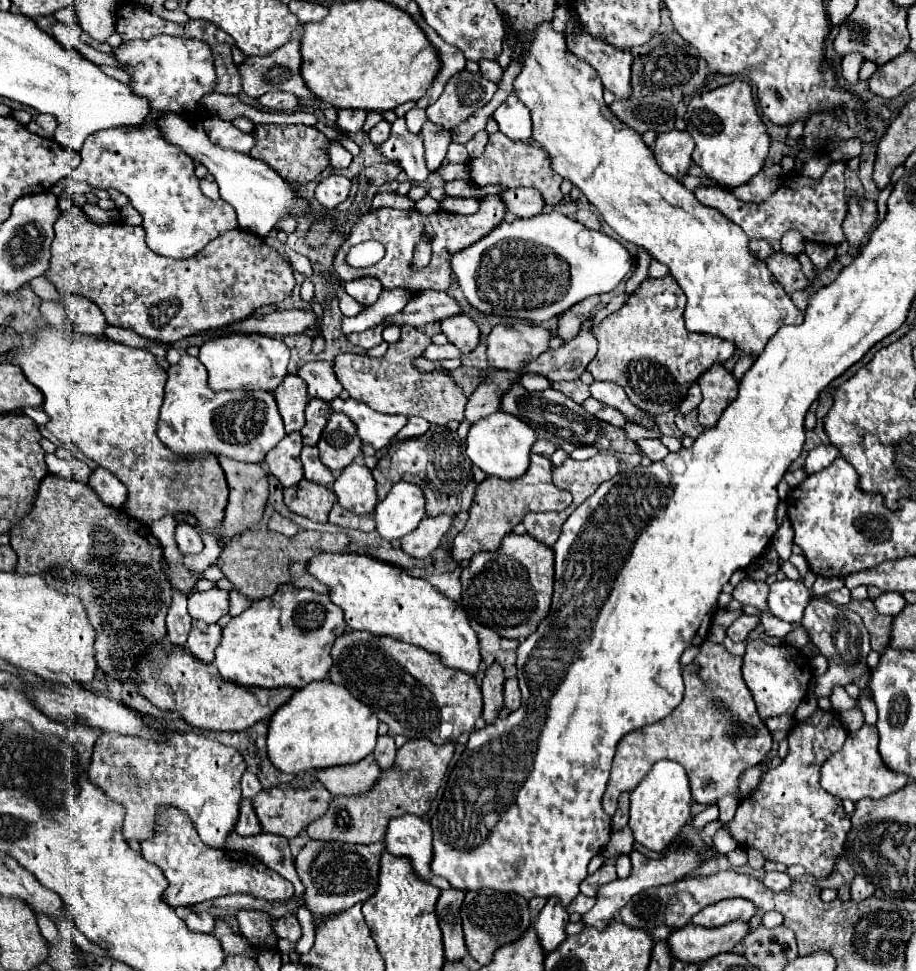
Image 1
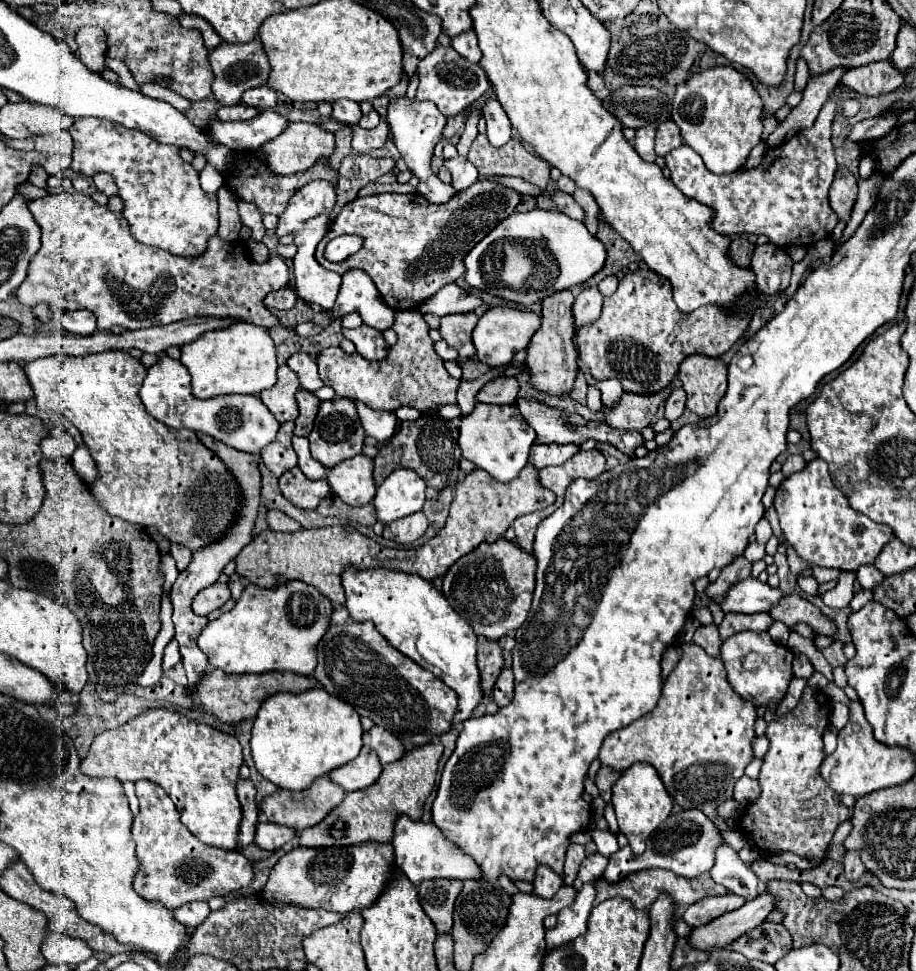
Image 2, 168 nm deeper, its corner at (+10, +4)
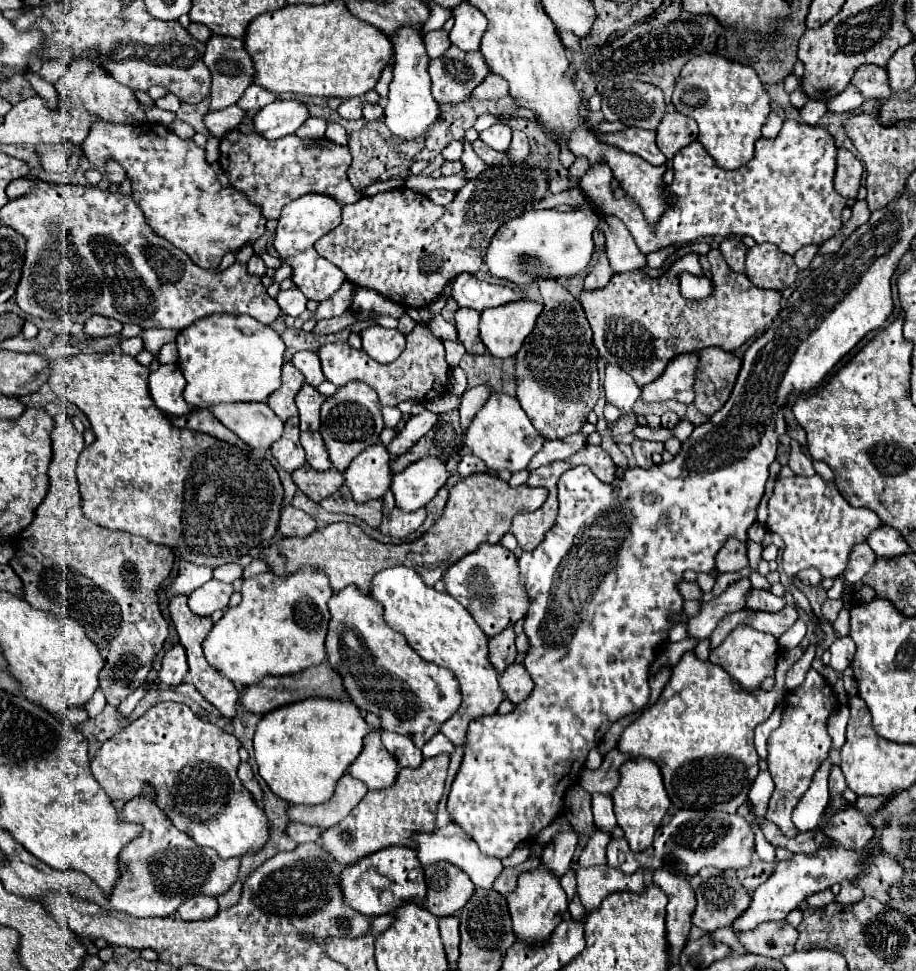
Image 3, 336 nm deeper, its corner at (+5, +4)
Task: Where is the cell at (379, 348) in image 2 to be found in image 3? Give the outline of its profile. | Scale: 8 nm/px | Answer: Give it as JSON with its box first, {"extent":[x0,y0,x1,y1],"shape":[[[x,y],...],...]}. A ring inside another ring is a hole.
{"extent":[362,325,406,363],"shape":[[[372,325],[362,333],[362,349],[378,363],[394,361],[406,345],[406,337],[398,329]]]}

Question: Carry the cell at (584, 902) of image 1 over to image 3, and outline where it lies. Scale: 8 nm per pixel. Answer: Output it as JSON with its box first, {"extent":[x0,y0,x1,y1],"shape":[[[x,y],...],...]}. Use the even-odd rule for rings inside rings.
{"extent":[508,867,568,943],"shape":[[[536,867],[518,877],[518,887],[508,895],[508,909],[514,925],[514,933],[520,941],[540,943],[550,937],[554,927],[562,921],[562,913],[568,909],[566,893],[560,885],[560,879],[548,867]]]}

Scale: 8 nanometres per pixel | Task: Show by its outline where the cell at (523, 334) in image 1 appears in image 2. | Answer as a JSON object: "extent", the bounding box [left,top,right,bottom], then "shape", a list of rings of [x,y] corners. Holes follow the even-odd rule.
{"extent":[473,307,539,367],"shape":[[[495,307],[485,311],[473,331],[477,359],[489,367],[501,367],[505,363],[511,363],[515,353],[529,345],[529,339],[539,329],[539,323],[539,317],[531,311],[519,311],[511,307]]]}

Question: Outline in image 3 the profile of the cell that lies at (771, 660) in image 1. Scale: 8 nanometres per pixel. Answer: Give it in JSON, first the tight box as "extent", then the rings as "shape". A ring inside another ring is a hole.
{"extent":[710,625,780,691],"shape":[[[738,625],[712,653],[710,653],[710,661],[720,665],[722,669],[726,669],[726,673],[730,673],[742,687],[746,687],[748,691],[760,687],[760,683],[766,677],[774,677],[774,669],[780,657],[780,649],[778,649],[778,641],[768,635],[768,633],[760,633],[748,625]]]}

